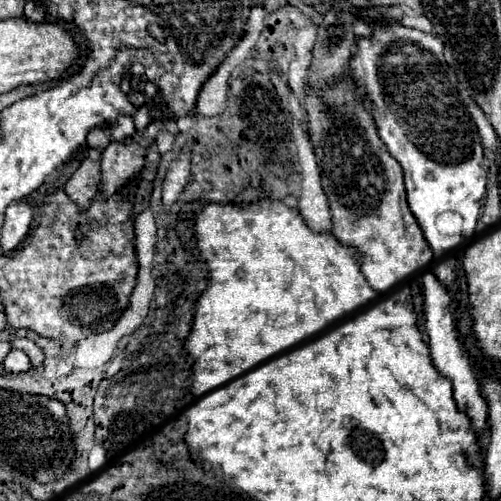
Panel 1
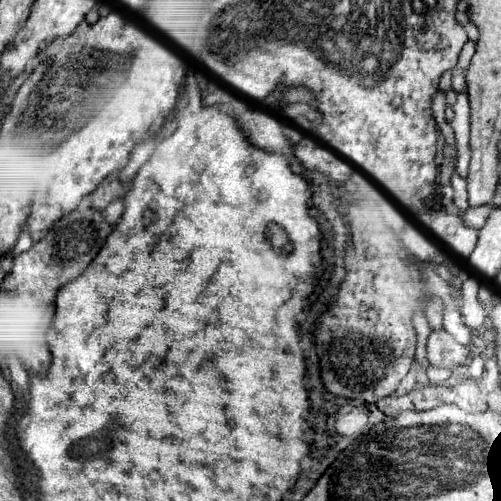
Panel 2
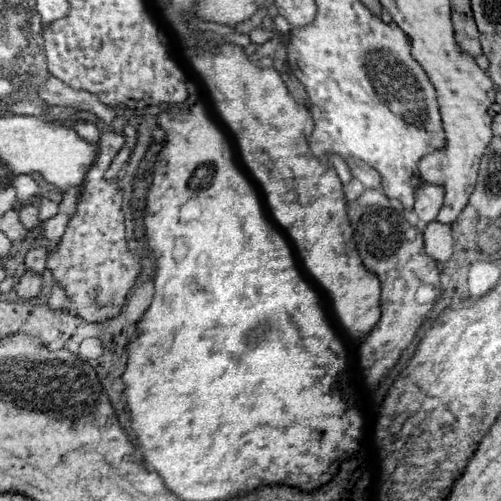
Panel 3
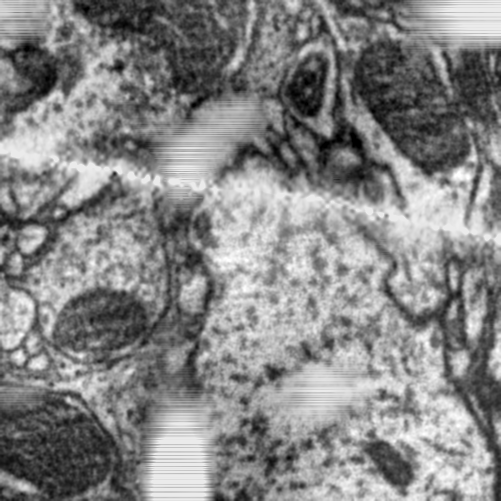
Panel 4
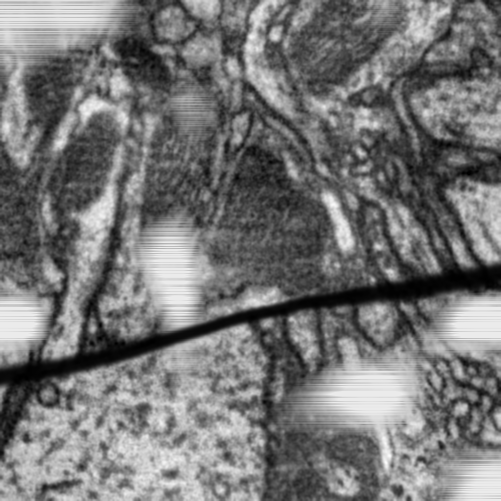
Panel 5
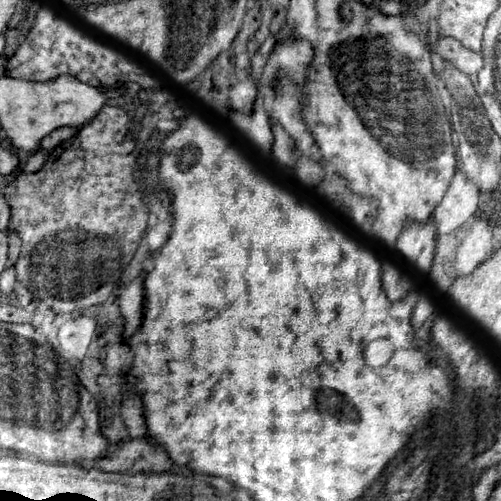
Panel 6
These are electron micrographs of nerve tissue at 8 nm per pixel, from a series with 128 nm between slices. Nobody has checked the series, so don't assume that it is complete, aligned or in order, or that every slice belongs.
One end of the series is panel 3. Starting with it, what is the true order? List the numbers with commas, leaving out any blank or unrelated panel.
3, 2, 6, 4, 1, 5

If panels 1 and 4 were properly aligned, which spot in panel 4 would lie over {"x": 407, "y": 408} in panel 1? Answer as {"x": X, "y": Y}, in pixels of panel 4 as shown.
{"x": 446, "y": 441}

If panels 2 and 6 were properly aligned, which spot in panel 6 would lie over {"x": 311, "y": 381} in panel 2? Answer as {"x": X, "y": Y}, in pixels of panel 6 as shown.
{"x": 117, "y": 295}

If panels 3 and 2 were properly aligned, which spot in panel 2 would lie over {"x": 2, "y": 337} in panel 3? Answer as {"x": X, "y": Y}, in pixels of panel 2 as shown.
{"x": 456, "y": 412}

